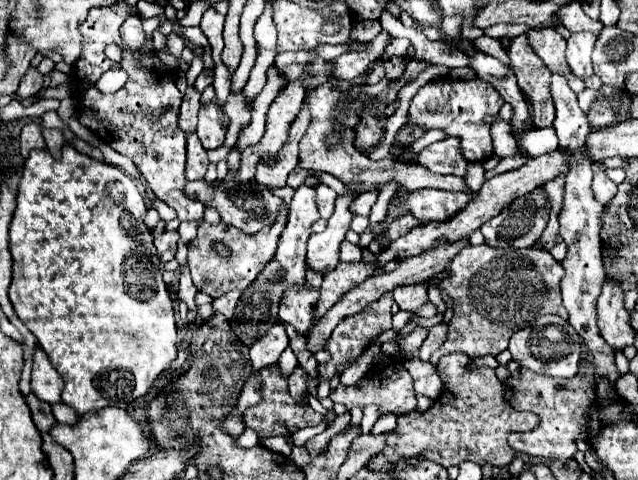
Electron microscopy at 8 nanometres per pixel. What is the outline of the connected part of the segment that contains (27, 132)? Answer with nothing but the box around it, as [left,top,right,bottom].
[21,123,45,159]

